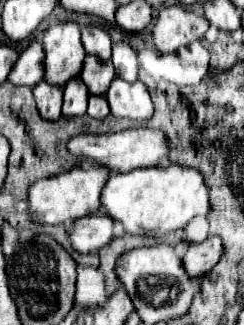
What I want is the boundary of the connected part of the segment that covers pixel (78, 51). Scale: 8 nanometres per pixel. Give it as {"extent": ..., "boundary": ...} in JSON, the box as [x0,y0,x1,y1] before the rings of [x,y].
{"extent":[42,23,86,87],"boundary":[[[58,23],[56,27],[48,29],[42,45],[46,53],[46,83],[62,87],[68,79],[80,75],[86,53],[80,41],[80,27],[76,23]]]}

